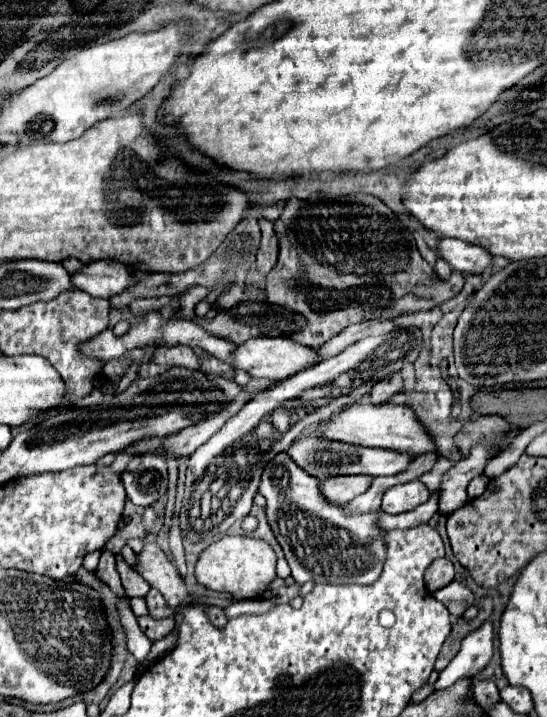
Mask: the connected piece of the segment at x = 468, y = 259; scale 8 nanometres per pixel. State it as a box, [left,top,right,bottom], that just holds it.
[436,238,492,274]

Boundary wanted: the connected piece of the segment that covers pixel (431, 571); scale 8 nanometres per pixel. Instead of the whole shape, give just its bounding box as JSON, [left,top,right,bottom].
[424,558,454,594]

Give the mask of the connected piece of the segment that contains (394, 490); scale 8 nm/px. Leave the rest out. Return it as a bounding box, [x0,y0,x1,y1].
[382,482,430,514]

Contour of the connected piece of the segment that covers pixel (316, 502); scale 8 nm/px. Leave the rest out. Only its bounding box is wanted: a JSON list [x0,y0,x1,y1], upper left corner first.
[258,452,384,584]

